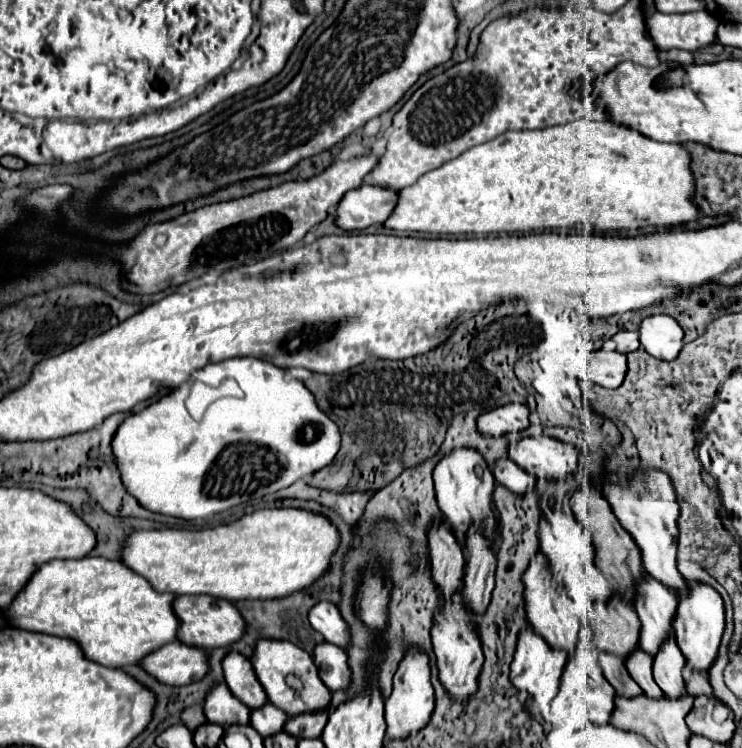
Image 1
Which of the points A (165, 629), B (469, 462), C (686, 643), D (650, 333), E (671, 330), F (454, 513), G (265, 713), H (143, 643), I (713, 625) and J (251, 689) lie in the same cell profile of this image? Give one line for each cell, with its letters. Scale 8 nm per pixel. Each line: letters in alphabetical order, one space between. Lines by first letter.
A H
B F
C I
D E
G
J

